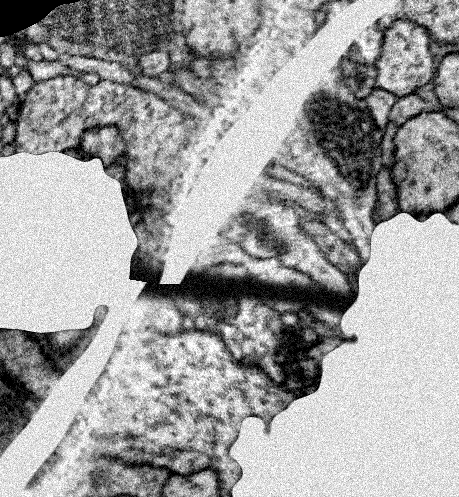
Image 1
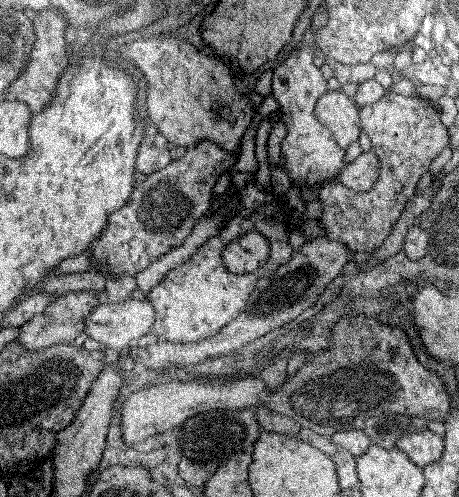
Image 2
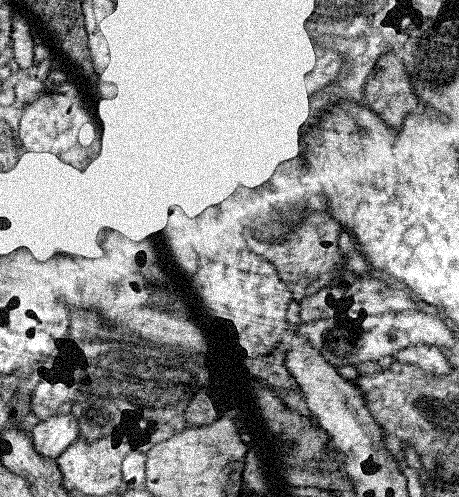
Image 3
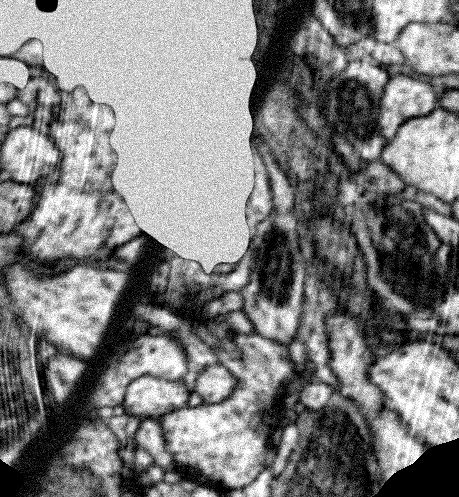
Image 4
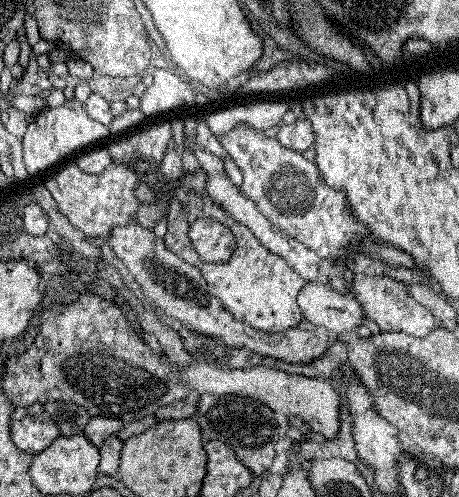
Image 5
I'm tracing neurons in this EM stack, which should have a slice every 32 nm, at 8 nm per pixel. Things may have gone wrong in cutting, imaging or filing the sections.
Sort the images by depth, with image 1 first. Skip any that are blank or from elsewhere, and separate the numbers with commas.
1, 5, 2, 4, 3

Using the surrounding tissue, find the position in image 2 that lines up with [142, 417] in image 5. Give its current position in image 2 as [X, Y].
[311, 430]

